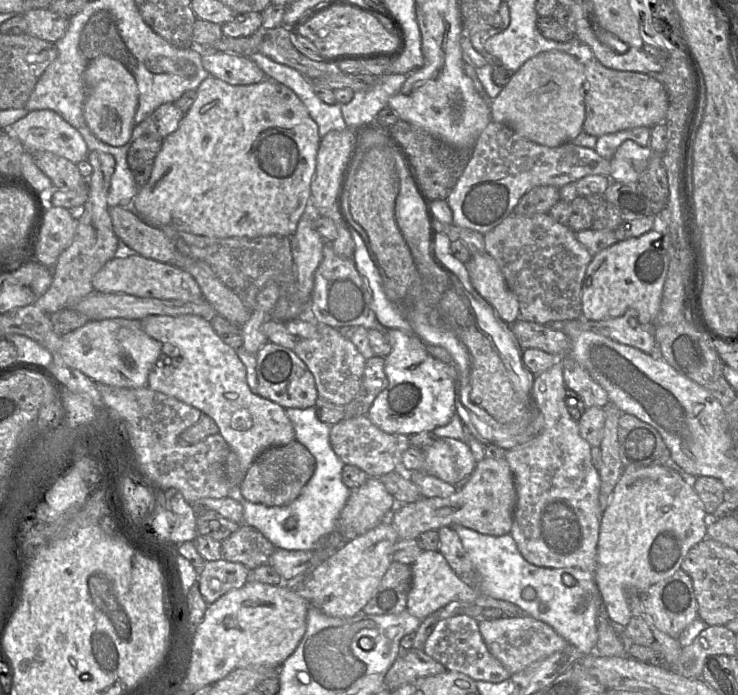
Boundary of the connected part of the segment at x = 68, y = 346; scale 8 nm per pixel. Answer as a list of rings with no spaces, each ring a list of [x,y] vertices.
[[[125,318],[89,321],[84,326],[64,334],[60,348],[60,354],[66,365],[78,369],[96,383],[121,388],[148,387],[148,373],[161,353],[162,343],[142,330],[140,320]]]

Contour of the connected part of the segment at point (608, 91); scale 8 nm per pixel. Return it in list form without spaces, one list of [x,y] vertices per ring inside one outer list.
[[[589,49],[589,55],[586,55],[586,58],[584,59],[584,68],[585,68],[586,81],[585,81],[585,97],[584,97],[585,120],[583,124],[583,131],[585,133],[596,136],[596,137],[600,137],[605,134],[610,134],[610,133],[631,129],[631,128],[636,128],[640,126],[646,126],[651,128],[656,124],[665,121],[666,113],[668,110],[668,94],[665,86],[660,81],[655,79],[653,76],[648,75],[646,73],[639,73],[639,72],[633,72],[633,71],[621,71],[621,70],[607,68],[592,56],[590,49]]]

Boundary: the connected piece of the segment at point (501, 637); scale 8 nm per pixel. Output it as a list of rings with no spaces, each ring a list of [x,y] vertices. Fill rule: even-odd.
[[[505,616],[499,619],[478,619],[479,631],[489,652],[509,671],[518,673],[533,663],[564,650],[568,643],[548,624],[531,616]]]

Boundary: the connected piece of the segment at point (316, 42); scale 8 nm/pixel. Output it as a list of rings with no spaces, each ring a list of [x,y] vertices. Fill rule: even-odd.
[[[346,2],[333,5],[322,4],[317,14],[310,20],[296,27],[298,41],[302,46],[320,54],[334,56],[342,53],[393,53],[400,49],[402,39],[396,35],[376,17],[361,11]]]

